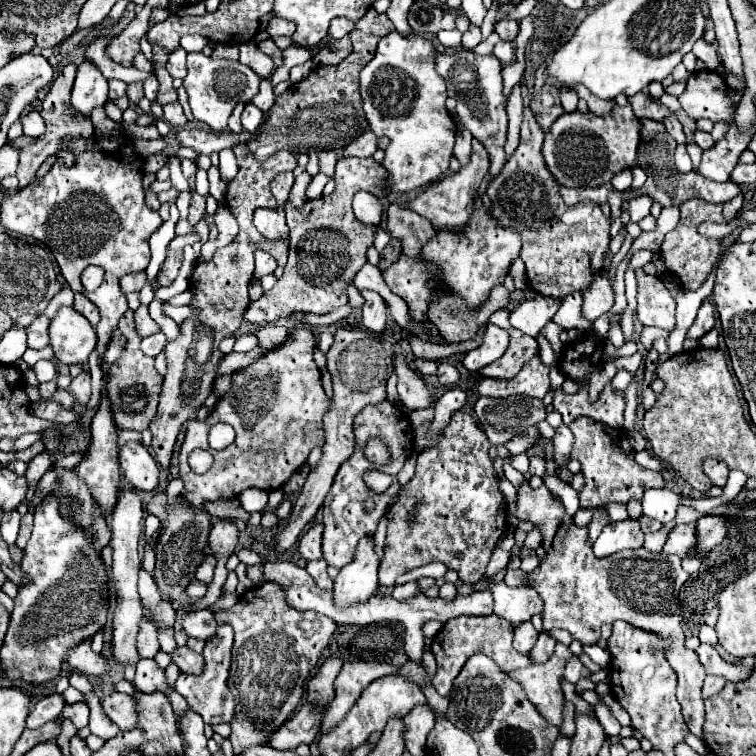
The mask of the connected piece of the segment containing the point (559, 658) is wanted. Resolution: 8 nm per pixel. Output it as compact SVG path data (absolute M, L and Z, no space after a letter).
M558 641L554 655L544 665L528 665L526 669L516 669L508 673L522 683L528 699L556 727L562 725L564 693L560 683L564 677L564 663L568 663L568 659L572 657L574 653L570 651L570 647Z

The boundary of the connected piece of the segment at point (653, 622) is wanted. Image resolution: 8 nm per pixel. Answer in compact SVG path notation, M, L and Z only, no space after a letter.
M548 491L544 495L532 495L534 501L526 501L526 495L518 495L518 519L532 521L542 531L542 547L546 551L542 563L532 573L521 569L506 571L504 583L508 587L528 586L536 589L544 599L544 629L566 629L582 645L596 645L600 639L602 623L614 623L622 619L646 631L656 631L660 637L668 635L670 649L666 657L678 673L678 701L682 715L692 735L702 737L704 729L704 701L702 683L706 677L704 665L696 653L684 647L684 631L680 623L682 609L676 607L676 579L678 573L686 573L680 567L680 557L666 553L648 553L646 549L632 549L630 553L616 553L612 561L598 559L588 545L588 529L578 527L564 511L560 499L554 499Z

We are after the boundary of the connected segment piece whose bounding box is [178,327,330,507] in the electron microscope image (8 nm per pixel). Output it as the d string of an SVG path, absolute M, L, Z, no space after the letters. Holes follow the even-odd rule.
M294 327L292 329L292 337L274 351L268 351L264 357L260 357L258 361L254 361L250 367L240 369L238 373L232 375L232 389L230 393L226 393L216 409L208 415L208 419L204 423L200 421L190 421L188 423L188 431L186 431L186 439L182 443L180 449L180 479L184 481L184 497L188 499L188 503L192 503L194 507L202 507L204 501L216 501L216 499L236 499L242 491L246 489L264 489L264 491L274 491L284 487L290 477L306 463L310 451L314 447L322 447L324 445L324 429L322 429L322 419L328 413L330 407L330 399L326 397L324 389L322 389L322 381L320 381L320 371L312 359L312 349L316 345L316 337L310 329L306 327ZM214 423L228 423L234 427L236 431L236 439L232 445L228 445L222 451L214 451L208 445L208 431ZM194 449L206 449L212 453L214 463L212 467L204 473L204 475L196 475L190 465L188 465L188 457Z

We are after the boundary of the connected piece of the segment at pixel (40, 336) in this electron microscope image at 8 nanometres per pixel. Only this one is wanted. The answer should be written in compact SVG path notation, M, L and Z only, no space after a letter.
M40 315L26 329L30 349L44 349L48 345L48 323L50 323L50 319L46 315Z

